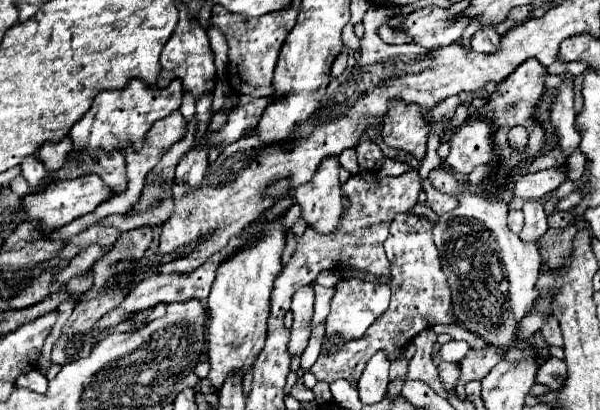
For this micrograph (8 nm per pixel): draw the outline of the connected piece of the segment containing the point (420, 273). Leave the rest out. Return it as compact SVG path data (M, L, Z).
M403 213L395 217L391 223L391 233L385 241L385 253L387 259L391 261L391 305L389 309L367 329L367 333L359 339L351 341L339 341L339 339L329 339L323 341L323 351L319 359L313 363L311 373L317 377L317 381L327 381L333 383L337 379L347 379L351 383L357 383L367 361L377 353L385 351L387 359L393 361L397 359L405 345L421 331L433 327L433 325L451 325L455 323L453 319L453 309L451 309L451 291L445 279L445 273L441 271L439 263L439 253L435 249L433 237L427 235L435 227L435 221L427 217L419 217L415 213Z

